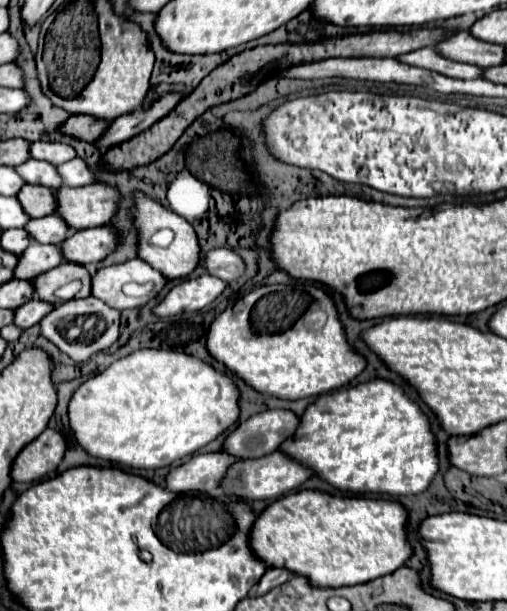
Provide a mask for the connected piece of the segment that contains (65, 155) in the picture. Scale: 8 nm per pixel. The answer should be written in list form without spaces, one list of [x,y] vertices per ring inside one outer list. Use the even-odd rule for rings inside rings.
[[[37,141],[31,145],[31,157],[33,159],[43,159],[55,165],[61,165],[65,161],[71,161],[77,157],[75,149],[65,143],[53,143],[53,141]]]

